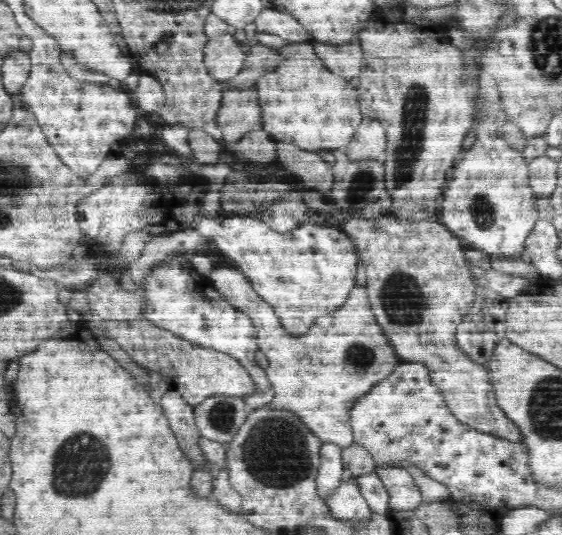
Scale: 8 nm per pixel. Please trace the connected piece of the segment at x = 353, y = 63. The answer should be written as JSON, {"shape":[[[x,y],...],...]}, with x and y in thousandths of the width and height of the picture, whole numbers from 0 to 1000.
{"shape":[[[637,71],[626,73],[626,79],[612,86],[594,86],[582,79],[552,79],[552,82],[555,82],[562,107],[569,108],[577,123],[587,127],[591,135],[612,146],[626,146],[639,138],[646,101]]]}

